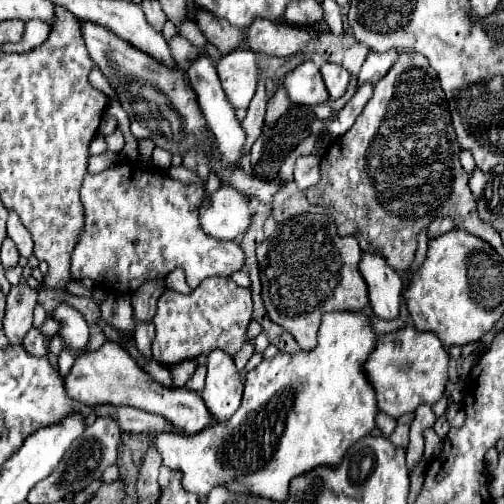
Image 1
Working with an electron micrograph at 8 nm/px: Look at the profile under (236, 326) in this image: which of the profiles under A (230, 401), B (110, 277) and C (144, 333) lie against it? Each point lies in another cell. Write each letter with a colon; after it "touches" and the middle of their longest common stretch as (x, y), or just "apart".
A: touches (222, 350)
B: touches (209, 278)
C: touches (154, 338)

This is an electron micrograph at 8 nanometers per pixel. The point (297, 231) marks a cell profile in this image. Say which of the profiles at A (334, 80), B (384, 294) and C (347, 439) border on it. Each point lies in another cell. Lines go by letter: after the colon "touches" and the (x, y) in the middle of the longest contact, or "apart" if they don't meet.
A: apart
B: touches (364, 281)
C: touches (321, 320)

